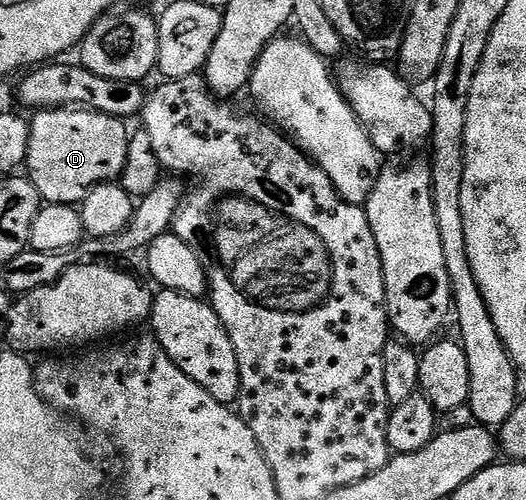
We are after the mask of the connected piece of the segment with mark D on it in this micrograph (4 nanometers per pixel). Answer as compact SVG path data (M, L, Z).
M41 109L34 115L37 116L31 119L30 148L27 149L23 167L46 204L80 205L85 202L86 189L120 180L123 165L127 165L127 149L131 138L130 128L125 128L128 127L126 120L84 109Z

